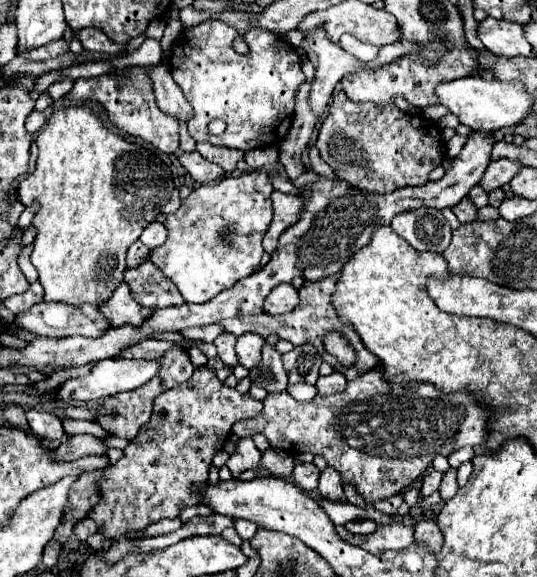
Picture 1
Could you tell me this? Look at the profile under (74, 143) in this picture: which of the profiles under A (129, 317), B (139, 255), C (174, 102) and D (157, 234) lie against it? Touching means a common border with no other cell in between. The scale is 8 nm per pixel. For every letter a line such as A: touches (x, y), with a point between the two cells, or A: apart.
A: touches (111, 295)
B: touches (127, 250)
C: apart
D: touches (145, 228)

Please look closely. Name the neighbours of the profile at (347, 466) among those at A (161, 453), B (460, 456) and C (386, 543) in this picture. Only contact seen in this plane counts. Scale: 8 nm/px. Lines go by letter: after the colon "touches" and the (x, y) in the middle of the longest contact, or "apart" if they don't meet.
A: touches (247, 418)
B: touches (461, 448)
C: apart

